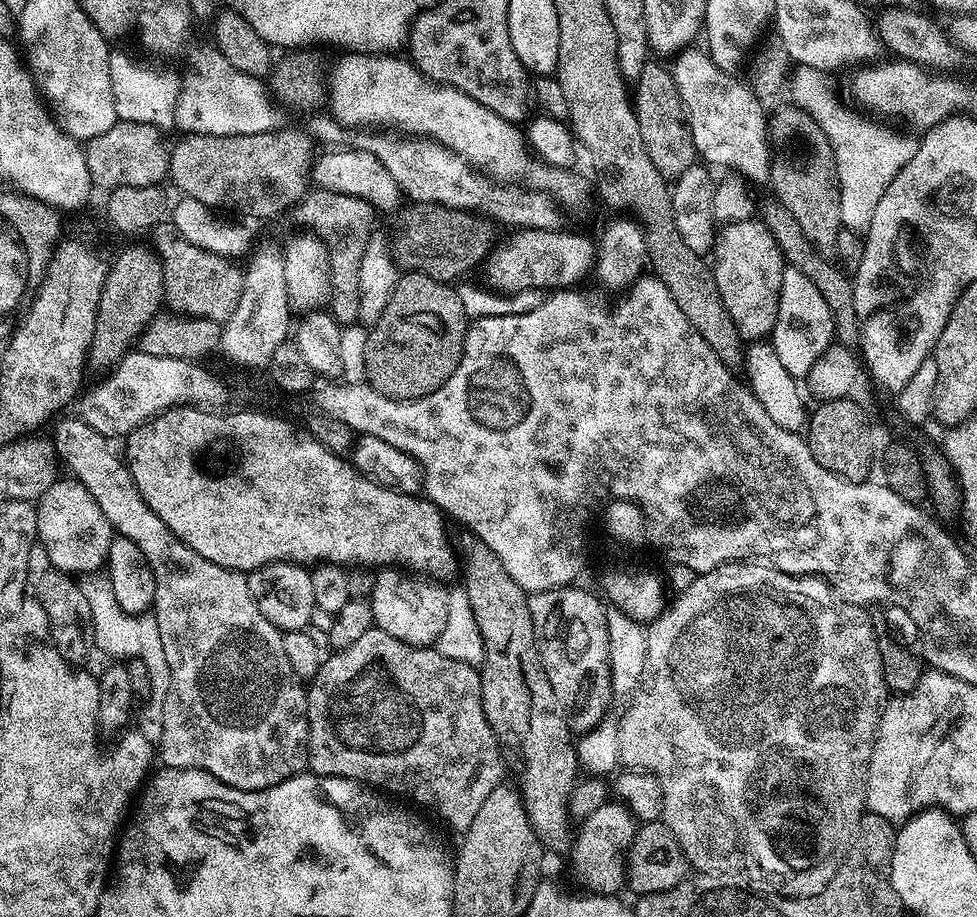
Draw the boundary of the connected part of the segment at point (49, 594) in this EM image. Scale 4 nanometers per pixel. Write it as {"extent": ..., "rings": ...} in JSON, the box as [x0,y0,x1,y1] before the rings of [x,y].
{"extent":[28,542,90,665],"rings":[[[38,542],[33,544],[28,555],[28,586],[35,603],[44,605],[48,615],[48,631],[52,633],[52,643],[69,664],[79,665],[79,660],[88,652],[88,644],[90,648],[85,625],[80,625],[84,595],[79,583],[69,573],[58,570],[58,566],[50,562],[50,554],[46,554],[46,550]]]}

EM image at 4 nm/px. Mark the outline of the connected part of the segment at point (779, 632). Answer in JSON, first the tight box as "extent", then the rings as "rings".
{"extent":[596,561,890,896],"rings":[[[729,561],[726,564],[720,564],[718,567],[712,568],[708,572],[699,573],[694,582],[686,590],[677,593],[673,597],[675,599],[674,602],[672,603],[671,601],[665,607],[664,611],[657,615],[645,627],[643,632],[644,656],[640,656],[640,664],[638,666],[630,666],[626,670],[619,668],[616,665],[616,644],[610,644],[609,661],[611,662],[612,700],[609,704],[608,713],[603,717],[600,724],[597,725],[596,732],[602,736],[612,736],[610,747],[614,750],[617,765],[623,766],[628,770],[649,772],[652,776],[655,776],[660,784],[662,798],[664,799],[662,823],[672,831],[674,838],[678,842],[678,846],[684,852],[684,857],[688,859],[689,865],[697,873],[733,872],[736,874],[744,874],[757,872],[761,876],[759,879],[765,885],[771,886],[777,892],[783,892],[786,896],[813,896],[823,890],[826,882],[830,882],[830,878],[834,878],[834,874],[838,870],[842,858],[848,853],[848,847],[852,844],[852,836],[856,832],[860,817],[866,811],[866,805],[864,803],[864,783],[866,782],[866,774],[868,773],[868,762],[872,753],[874,733],[880,721],[880,711],[885,706],[886,697],[889,695],[890,689],[884,680],[881,654],[878,650],[878,642],[876,641],[877,629],[875,626],[872,626],[872,620],[867,614],[869,611],[865,607],[858,604],[838,602],[831,587],[823,579],[813,578],[808,574],[794,576],[792,573],[784,572],[773,565],[769,564],[769,566],[766,566],[764,564],[767,563],[757,561]]]}

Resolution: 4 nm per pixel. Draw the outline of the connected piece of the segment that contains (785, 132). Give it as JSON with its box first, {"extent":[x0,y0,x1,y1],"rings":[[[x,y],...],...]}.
{"extent":[768,103,842,254],"rings":[[[785,103],[785,108],[780,108],[776,113],[771,113],[768,122],[768,131],[770,133],[770,142],[774,147],[774,157],[770,166],[770,185],[776,191],[775,199],[784,205],[786,210],[790,210],[790,214],[794,214],[794,222],[798,222],[798,226],[802,226],[802,234],[806,234],[806,238],[817,248],[819,252],[832,254],[836,251],[836,243],[838,242],[838,234],[842,227],[842,206],[840,205],[840,183],[838,182],[838,170],[836,169],[836,159],[834,158],[834,150],[830,146],[830,142],[826,138],[826,134],[822,130],[822,126],[818,126],[818,122],[814,122],[814,118],[810,114],[806,114],[806,110],[797,108],[795,104]]]}

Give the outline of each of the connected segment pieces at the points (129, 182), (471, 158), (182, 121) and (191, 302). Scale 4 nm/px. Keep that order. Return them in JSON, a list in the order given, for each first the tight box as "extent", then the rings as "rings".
[{"extent":[86,119,170,190],"rings":[[[117,119],[106,134],[98,134],[98,138],[87,141],[86,166],[90,170],[90,178],[97,189],[111,190],[118,186],[150,186],[159,185],[160,179],[168,176],[168,158],[170,155],[169,141],[164,141],[165,133],[153,124],[143,124],[140,121]]]},{"extent":[326,52,530,181],"rings":[[[348,52],[341,56],[344,57],[332,68],[332,77],[329,75],[326,80],[326,100],[329,105],[332,103],[331,115],[341,125],[351,129],[373,124],[376,130],[395,130],[437,140],[496,181],[523,181],[528,172],[530,145],[517,125],[486,110],[486,106],[462,94],[462,90],[429,80],[411,59],[399,60],[396,54],[371,52]]]},{"extent":[175,52,281,136],"rings":[[[192,52],[188,56],[188,73],[178,84],[175,127],[193,136],[241,136],[275,132],[281,127],[281,109],[274,103],[265,81],[259,76],[242,74],[230,66],[222,53]]]},{"extent":[154,227,241,321],"rings":[[[167,227],[155,229],[156,244],[154,251],[160,257],[160,265],[164,271],[164,298],[173,313],[207,320],[226,321],[234,314],[234,306],[238,306],[241,269],[236,269],[231,259],[219,256],[210,250],[204,250],[194,242],[185,240],[183,236]]]}]

